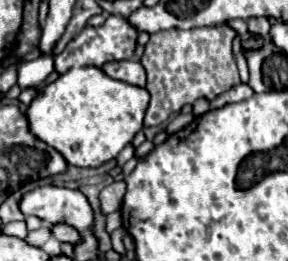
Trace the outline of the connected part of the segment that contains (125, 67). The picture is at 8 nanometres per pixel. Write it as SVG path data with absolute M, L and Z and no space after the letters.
M124 59L124 61L116 61L116 63L104 63L104 67L100 67L100 69L108 77L112 77L112 79L126 81L126 83L138 85L138 87L144 87L146 85L146 71L134 59Z

